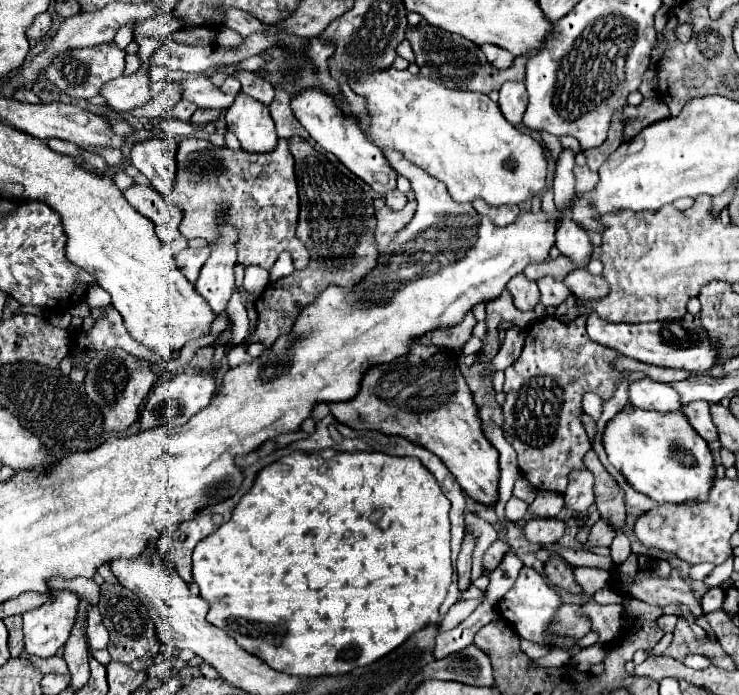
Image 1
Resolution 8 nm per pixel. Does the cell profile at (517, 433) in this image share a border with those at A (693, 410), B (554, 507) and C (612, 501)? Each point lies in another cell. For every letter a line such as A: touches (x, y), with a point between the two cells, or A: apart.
A: apart
B: touches (551, 490)
C: touches (583, 458)

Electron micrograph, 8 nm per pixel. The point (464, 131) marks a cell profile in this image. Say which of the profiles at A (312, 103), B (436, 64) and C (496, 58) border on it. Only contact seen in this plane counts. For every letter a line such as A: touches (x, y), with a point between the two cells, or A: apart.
A: touches (371, 141)
B: touches (451, 87)
C: apart

